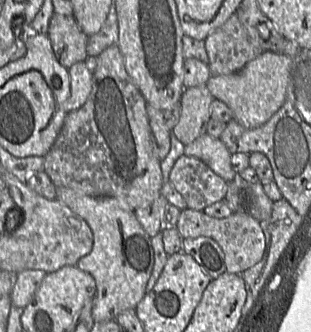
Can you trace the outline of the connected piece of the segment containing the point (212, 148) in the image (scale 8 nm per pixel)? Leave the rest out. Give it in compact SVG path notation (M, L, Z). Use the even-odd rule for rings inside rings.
M206 132L190 144L187 144L183 155L202 160L227 182L232 181L237 175L231 165L232 153L219 137L212 137Z

